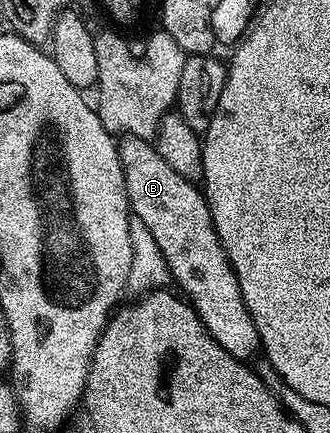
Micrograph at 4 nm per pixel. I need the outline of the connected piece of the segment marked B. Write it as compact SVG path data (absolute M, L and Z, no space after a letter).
M124 137L118 143L118 148L119 159L123 165L123 175L127 181L127 199L131 205L131 213L141 220L141 224L145 224L145 228L149 228L153 240L157 240L157 248L167 265L170 281L180 286L178 289L182 291L186 301L195 310L196 316L209 332L211 339L219 344L229 356L238 360L253 357L260 349L259 333L253 324L253 316L249 316L249 308L245 308L245 300L241 296L237 276L219 243L202 189L192 179L181 176L181 172L173 172L173 168L165 164L158 149L150 143Z

